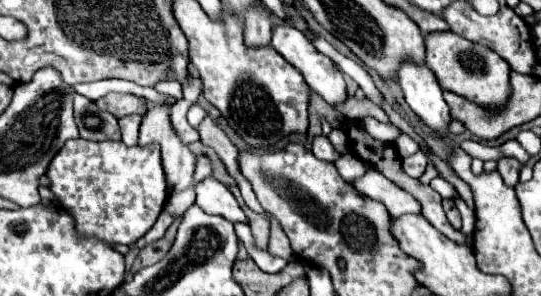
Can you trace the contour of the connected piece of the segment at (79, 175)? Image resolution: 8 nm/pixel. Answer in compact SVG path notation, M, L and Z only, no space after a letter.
M67 140L45 174L49 178L49 190L61 208L73 216L77 234L83 238L99 238L107 246L131 246L139 240L151 230L167 200L167 184L157 144L129 148L119 140Z

